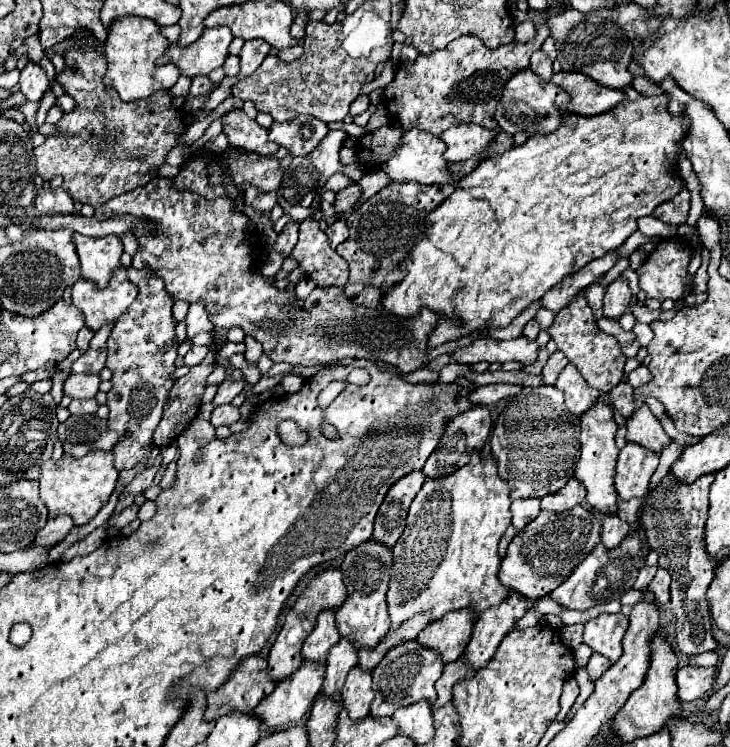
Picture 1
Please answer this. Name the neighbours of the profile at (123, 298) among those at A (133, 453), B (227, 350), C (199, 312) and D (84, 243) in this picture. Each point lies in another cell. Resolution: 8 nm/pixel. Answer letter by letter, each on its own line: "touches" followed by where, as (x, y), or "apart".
A: touches (134, 299)
B: apart
C: apart
D: touches (96, 283)

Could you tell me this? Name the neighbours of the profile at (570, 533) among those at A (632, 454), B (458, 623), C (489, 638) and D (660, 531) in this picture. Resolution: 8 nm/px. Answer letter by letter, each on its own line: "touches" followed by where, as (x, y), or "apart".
A: apart
B: apart
C: touches (519, 593)
D: apart

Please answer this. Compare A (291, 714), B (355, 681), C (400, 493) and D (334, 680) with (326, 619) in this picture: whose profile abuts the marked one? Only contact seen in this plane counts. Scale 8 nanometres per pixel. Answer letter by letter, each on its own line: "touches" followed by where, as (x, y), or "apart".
A: touches (313, 661)
B: apart
C: apart
D: touches (330, 649)

